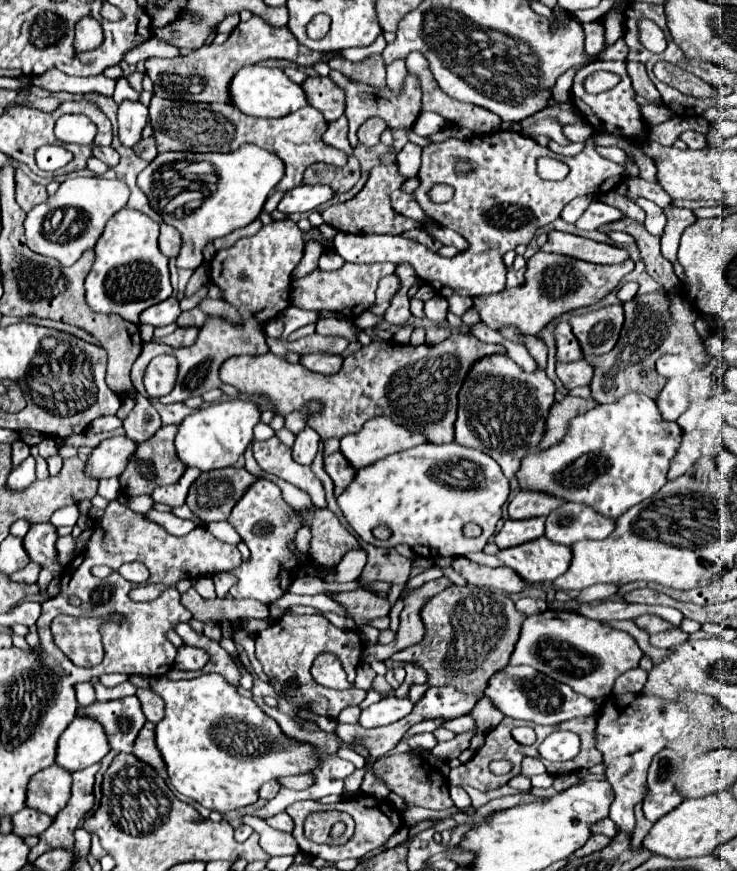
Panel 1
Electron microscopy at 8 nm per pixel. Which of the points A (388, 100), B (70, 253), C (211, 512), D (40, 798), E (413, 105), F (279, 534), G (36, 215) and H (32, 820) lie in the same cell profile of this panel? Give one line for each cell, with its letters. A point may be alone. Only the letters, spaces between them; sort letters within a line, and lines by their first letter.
A E
B G
C
D
F
H

